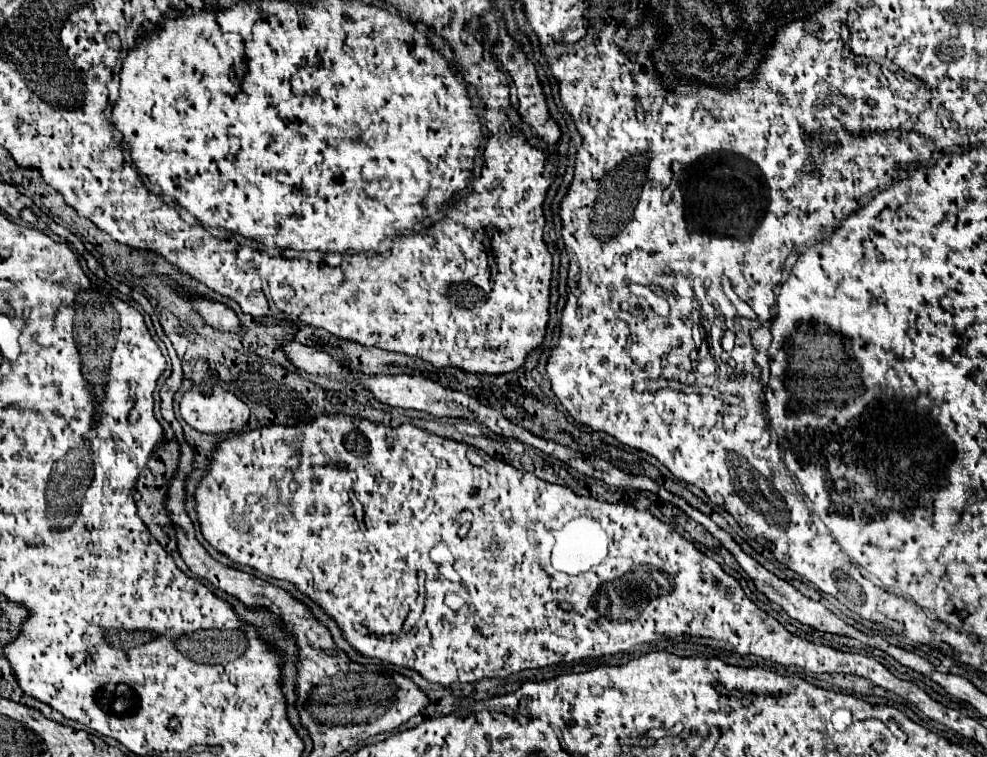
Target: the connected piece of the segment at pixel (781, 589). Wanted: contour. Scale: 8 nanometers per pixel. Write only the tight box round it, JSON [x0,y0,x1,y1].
[697,512,855,636]

